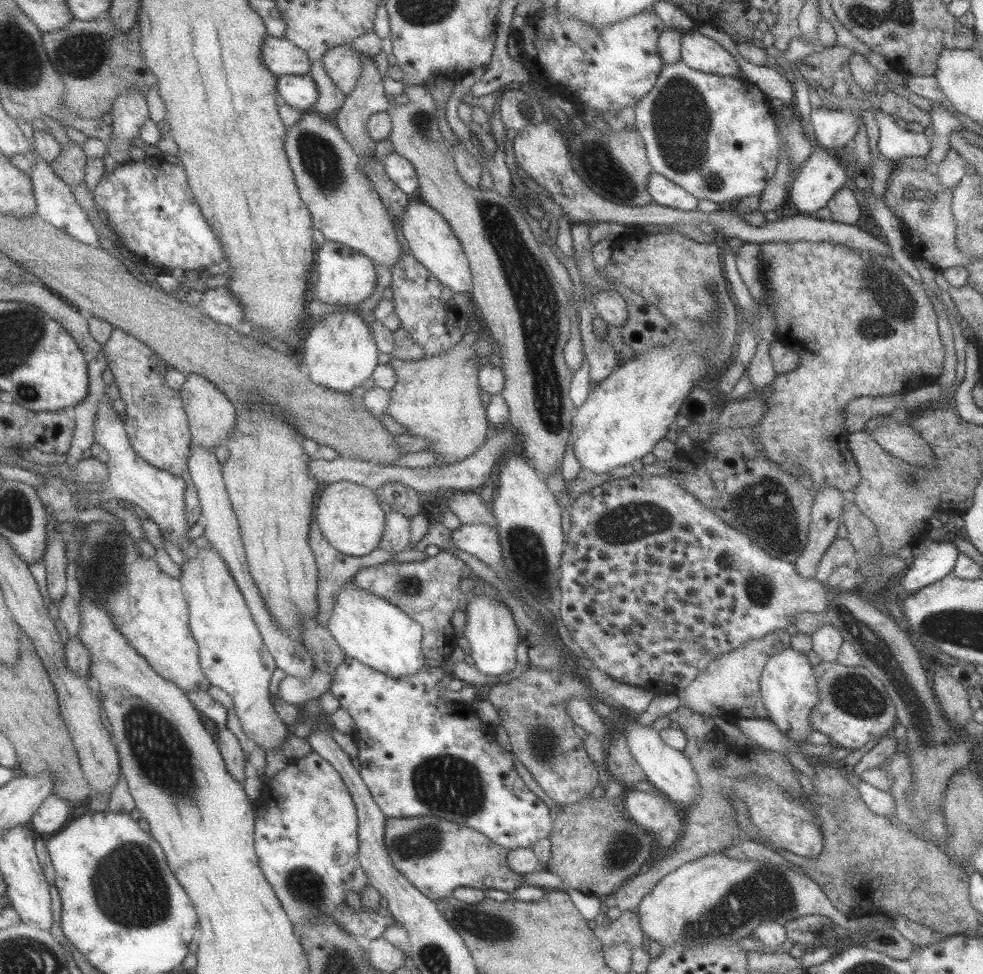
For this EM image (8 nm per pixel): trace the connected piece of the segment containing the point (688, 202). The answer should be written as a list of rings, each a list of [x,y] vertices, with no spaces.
[[[651,172],[647,182],[647,193],[649,193],[653,203],[661,206],[683,211],[691,211],[697,208],[697,198],[653,172]]]

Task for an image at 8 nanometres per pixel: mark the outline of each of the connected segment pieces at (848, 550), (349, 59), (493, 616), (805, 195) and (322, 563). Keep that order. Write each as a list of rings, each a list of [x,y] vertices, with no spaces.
[[[835,538],[817,563],[815,578],[821,585],[826,586],[827,578],[837,566],[850,565],[855,562],[854,549],[848,538]]]
[[[349,45],[336,46],[322,56],[321,64],[329,79],[342,94],[350,94],[359,79],[361,53]]]
[[[477,596],[473,598],[465,608],[465,623],[461,636],[467,640],[471,649],[473,668],[477,668],[481,674],[497,678],[507,676],[513,671],[516,664],[515,648],[521,641],[515,620],[507,606],[503,606],[499,600],[493,600],[489,596]]]
[[[817,145],[789,182],[786,199],[793,202],[799,213],[814,215],[839,188],[845,188],[847,178],[835,153]]]
[[[311,515],[311,522],[309,524],[309,534],[307,534],[307,541],[309,544],[309,549],[313,552],[314,560],[317,566],[317,612],[314,616],[314,620],[318,625],[325,627],[328,624],[328,620],[331,618],[331,613],[333,613],[333,607],[335,607],[335,599],[339,595],[339,591],[347,585],[347,582],[352,579],[359,568],[367,568],[367,566],[377,566],[377,564],[384,564],[385,562],[391,561],[393,559],[393,552],[387,552],[387,550],[381,550],[381,548],[375,548],[371,550],[369,554],[365,556],[347,556],[332,548],[323,536],[317,523],[315,523],[315,515]]]

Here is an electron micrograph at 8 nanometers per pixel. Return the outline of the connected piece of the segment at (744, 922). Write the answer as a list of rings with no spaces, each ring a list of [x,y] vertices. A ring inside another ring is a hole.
[[[723,853],[704,854],[668,872],[655,886],[639,901],[636,908],[639,917],[639,928],[644,934],[646,942],[655,940],[662,948],[669,948],[672,944],[689,946],[695,936],[701,936],[707,942],[717,944],[731,944],[733,942],[747,942],[752,938],[752,930],[764,920],[772,920],[784,925],[785,922],[798,916],[808,914],[824,914],[834,924],[853,932],[871,930],[871,925],[858,927],[855,918],[847,916],[845,912],[835,908],[825,896],[820,886],[804,874],[797,874],[792,868],[774,865],[763,860],[737,860],[729,858]]]

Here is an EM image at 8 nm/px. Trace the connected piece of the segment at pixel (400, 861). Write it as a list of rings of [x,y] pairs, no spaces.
[[[415,816],[387,818],[384,826],[384,845],[393,866],[412,885],[430,898],[449,897],[456,886],[467,886],[476,889],[496,888],[510,894],[518,886],[525,885],[522,874],[513,872],[506,863],[508,849],[493,844],[480,832],[436,816]]]

